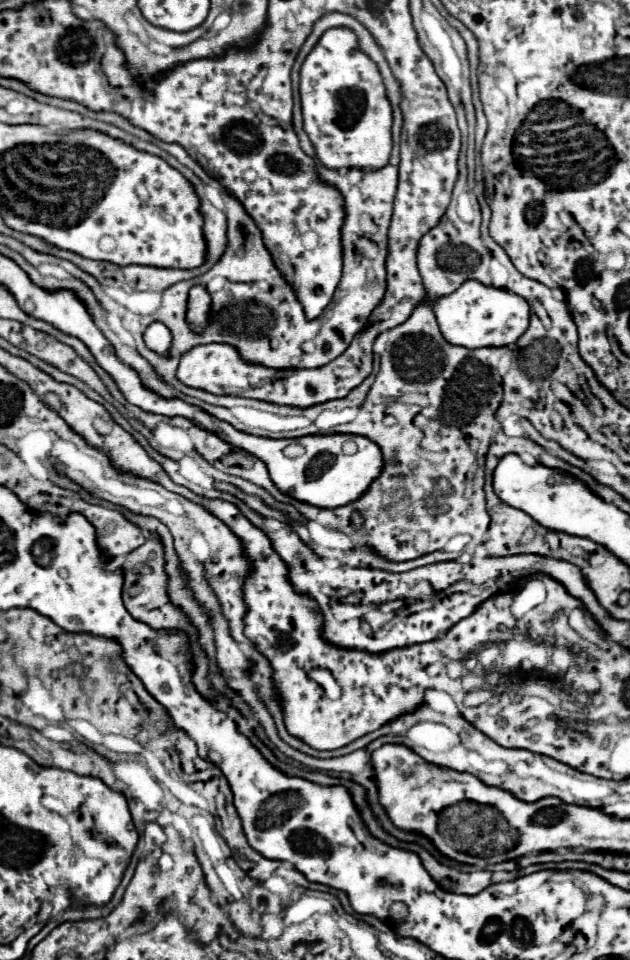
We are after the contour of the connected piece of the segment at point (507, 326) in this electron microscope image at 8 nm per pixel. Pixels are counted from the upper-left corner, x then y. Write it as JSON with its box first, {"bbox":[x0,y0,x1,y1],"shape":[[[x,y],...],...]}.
{"bbox":[434,280,528,348],"shape":[[[466,280],[456,292],[434,302],[434,312],[446,342],[464,348],[508,346],[516,342],[528,328],[528,302],[508,290],[484,286],[478,280]]]}

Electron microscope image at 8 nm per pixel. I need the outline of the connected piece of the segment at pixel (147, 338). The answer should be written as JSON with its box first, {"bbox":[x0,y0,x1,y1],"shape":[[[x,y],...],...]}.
{"bbox":[144,322,172,354],"shape":[[[152,322],[144,332],[144,342],[150,350],[164,354],[170,348],[172,334],[168,332],[168,328],[162,322]]]}

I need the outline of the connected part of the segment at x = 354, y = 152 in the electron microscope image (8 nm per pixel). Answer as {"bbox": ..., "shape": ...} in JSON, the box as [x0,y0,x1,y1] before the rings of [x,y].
{"bbox":[300,28,392,170],"shape":[[[330,28],[320,38],[320,44],[308,54],[300,70],[300,100],[304,116],[304,132],[314,144],[318,160],[330,168],[360,168],[360,170],[380,170],[388,164],[392,152],[392,106],[388,104],[382,76],[376,64],[358,50],[356,34],[348,28]]]}

